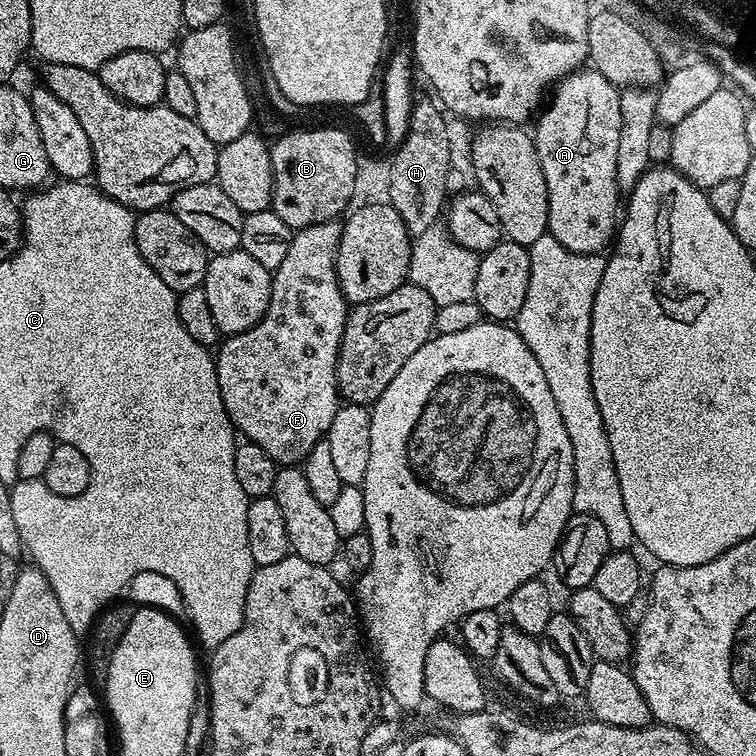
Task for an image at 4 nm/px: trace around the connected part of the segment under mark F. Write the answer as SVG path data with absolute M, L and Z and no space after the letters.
M336 220L299 229L293 235L290 250L286 250L286 258L282 258L282 266L272 272L266 314L250 330L225 335L214 352L218 390L233 429L245 441L262 446L277 466L296 466L303 462L316 443L327 437L330 422L334 422L334 414L338 414L342 403L336 363L350 304L336 277L340 232L341 225Z

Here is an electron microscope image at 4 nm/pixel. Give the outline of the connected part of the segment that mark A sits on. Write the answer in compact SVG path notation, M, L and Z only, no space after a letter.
M595 70L584 71L570 72L555 85L551 93L552 101L551 96L547 101L548 109L546 104L543 111L535 117L534 139L538 150L538 162L542 166L542 178L548 191L547 235L553 236L558 244L566 246L566 250L574 250L574 254L594 256L603 253L603 248L607 249L613 243L618 232L622 193L616 185L616 167L618 138L622 138L622 106L621 89L602 78L602 74Z

